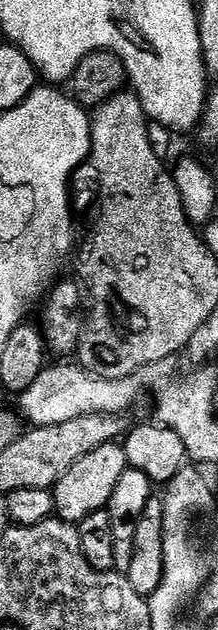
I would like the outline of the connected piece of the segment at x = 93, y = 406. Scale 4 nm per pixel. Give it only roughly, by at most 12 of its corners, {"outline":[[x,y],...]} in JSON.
{"outline":[[45,365],[19,395],[33,427],[123,415],[143,377]]}

